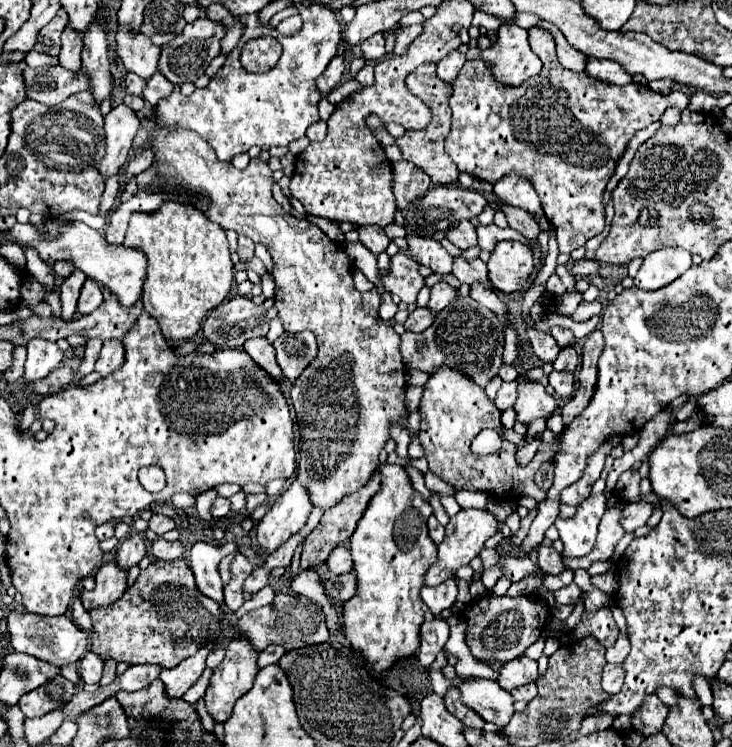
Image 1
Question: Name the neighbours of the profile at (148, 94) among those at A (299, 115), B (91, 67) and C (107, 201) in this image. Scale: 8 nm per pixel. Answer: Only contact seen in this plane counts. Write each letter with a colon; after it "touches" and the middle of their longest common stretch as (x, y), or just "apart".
A: touches (165, 97)
B: apart
C: apart

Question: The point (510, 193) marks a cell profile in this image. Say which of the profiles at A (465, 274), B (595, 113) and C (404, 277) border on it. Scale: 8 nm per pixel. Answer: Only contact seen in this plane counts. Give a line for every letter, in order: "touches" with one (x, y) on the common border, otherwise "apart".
A: apart
B: touches (530, 181)
C: apart

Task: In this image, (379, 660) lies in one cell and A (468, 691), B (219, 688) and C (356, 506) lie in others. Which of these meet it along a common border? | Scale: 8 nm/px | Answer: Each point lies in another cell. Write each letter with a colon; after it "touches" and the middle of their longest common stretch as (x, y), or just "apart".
A: apart
B: apart
C: touches (368, 502)

